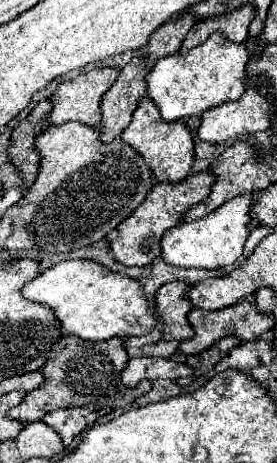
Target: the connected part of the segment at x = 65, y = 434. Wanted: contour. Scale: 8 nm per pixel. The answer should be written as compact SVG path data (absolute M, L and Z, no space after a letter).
M89 407L55 409L43 417L43 421L61 435L61 441L65 443L65 447L69 447L73 437L89 429L97 419L99 419L99 413Z

